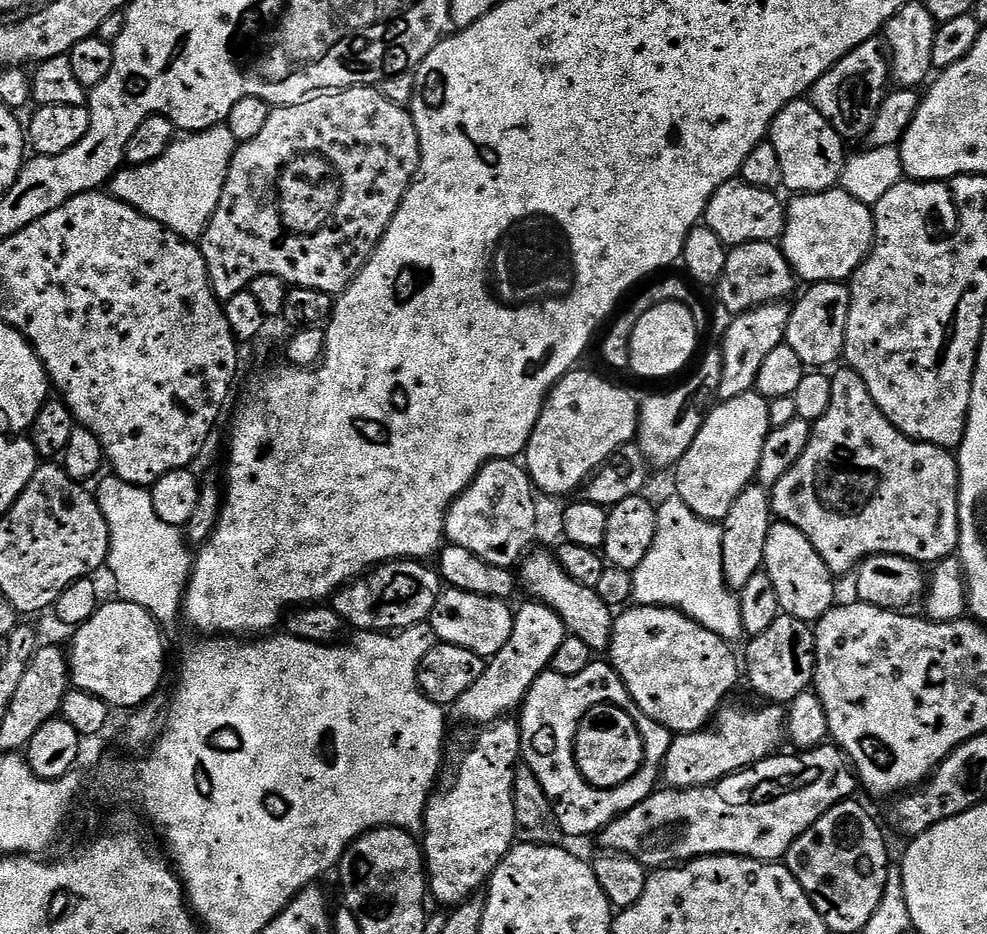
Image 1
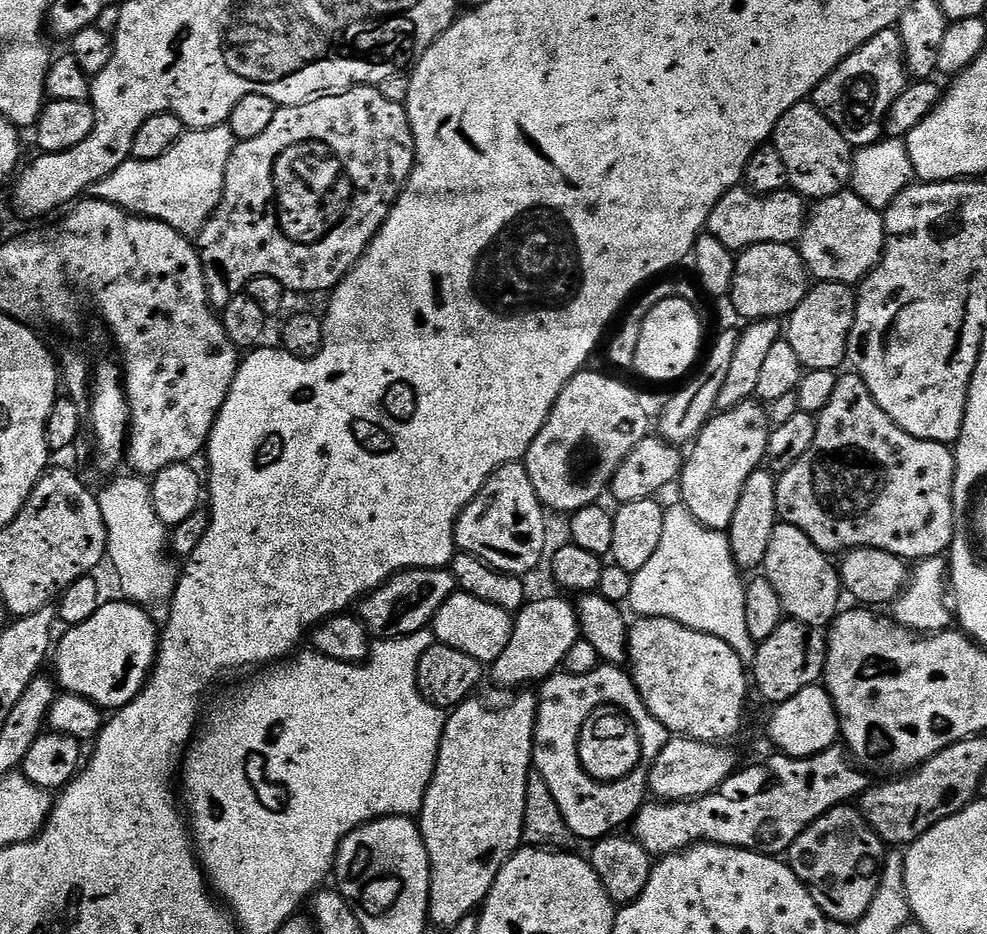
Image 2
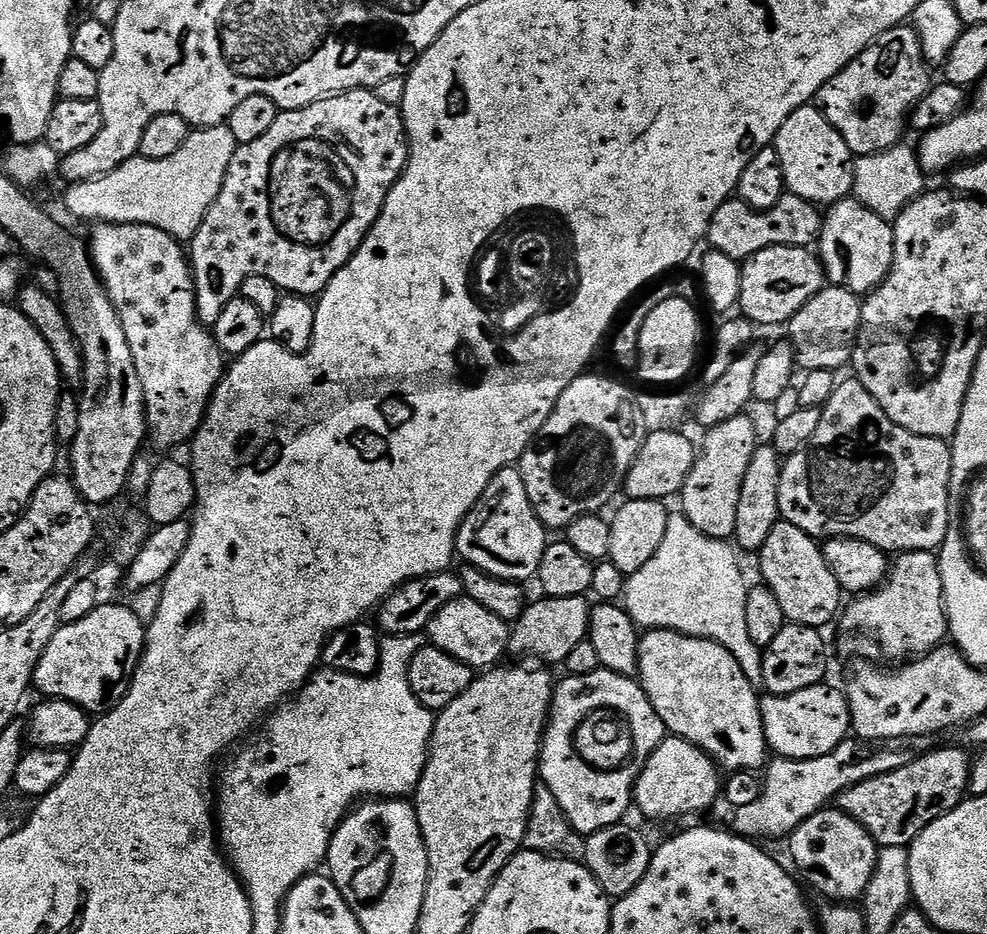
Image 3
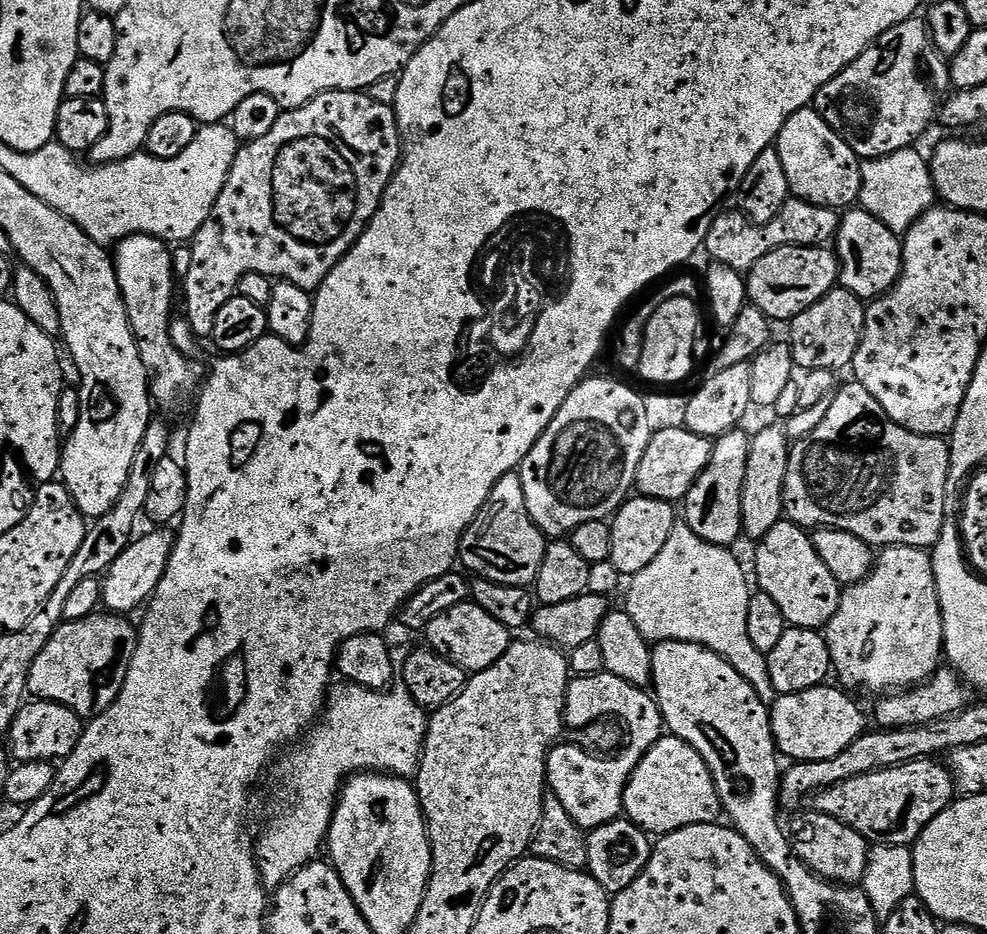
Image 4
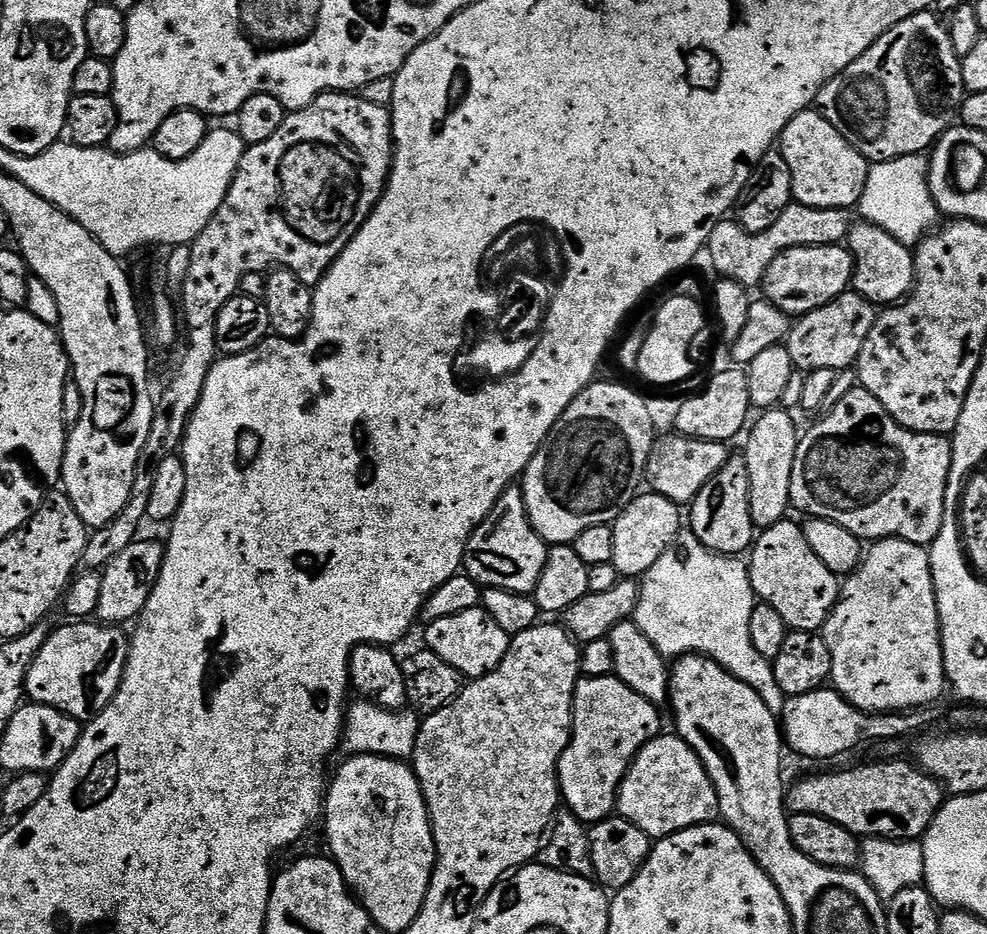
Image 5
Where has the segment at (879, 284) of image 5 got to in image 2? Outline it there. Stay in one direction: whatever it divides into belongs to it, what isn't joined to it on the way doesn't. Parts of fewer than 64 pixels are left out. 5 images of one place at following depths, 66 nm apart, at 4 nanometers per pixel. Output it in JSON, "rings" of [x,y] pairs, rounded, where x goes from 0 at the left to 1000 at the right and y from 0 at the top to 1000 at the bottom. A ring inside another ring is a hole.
{"rings":[[[856,203],[822,222],[809,258],[809,269],[828,301],[867,306],[887,289],[896,271],[897,256],[895,230],[873,216],[866,206]]]}

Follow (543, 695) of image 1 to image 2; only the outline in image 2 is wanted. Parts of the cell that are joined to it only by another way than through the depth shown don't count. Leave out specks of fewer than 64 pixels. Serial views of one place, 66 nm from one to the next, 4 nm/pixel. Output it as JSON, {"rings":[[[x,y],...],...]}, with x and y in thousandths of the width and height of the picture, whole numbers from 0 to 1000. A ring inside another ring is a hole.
{"rings":[[[609,713],[598,722],[576,724],[560,722],[550,729],[545,737],[543,756],[543,779],[539,790],[539,821],[542,830],[549,832],[553,842],[557,842],[557,850],[561,850],[561,859],[565,859],[565,867],[573,878],[573,884],[584,894],[585,900],[603,901],[619,895],[637,881],[644,870],[652,864],[658,851],[657,830],[671,803],[676,799],[679,785],[667,769],[657,762],[650,752],[640,725],[631,714]],[[606,754],[612,756],[632,756],[640,769],[644,771],[650,786],[652,801],[652,818],[646,827],[638,829],[634,842],[600,842],[586,824],[584,807],[582,807],[582,788],[586,784],[592,767]]]}

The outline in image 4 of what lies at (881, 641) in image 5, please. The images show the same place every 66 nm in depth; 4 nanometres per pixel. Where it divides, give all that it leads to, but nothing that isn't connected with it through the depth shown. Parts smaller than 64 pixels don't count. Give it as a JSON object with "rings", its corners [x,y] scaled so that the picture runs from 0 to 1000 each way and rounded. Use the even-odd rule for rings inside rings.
{"rings":[[[909,582],[897,586],[896,591],[887,596],[883,605],[883,612],[873,623],[858,626],[852,633],[851,643],[849,645],[849,653],[845,657],[845,662],[841,662],[841,666],[834,673],[833,680],[835,686],[839,688],[841,696],[841,704],[843,706],[843,718],[846,727],[849,729],[850,736],[855,739],[864,739],[863,737],[876,737],[879,741],[892,741],[891,743],[904,743],[909,739],[919,739],[927,737],[930,732],[935,732],[941,728],[953,714],[954,703],[956,702],[956,667],[954,666],[954,657],[952,656],[952,641],[950,640],[950,632],[948,631],[948,620],[946,619],[946,606],[944,605],[943,594],[937,588],[923,587],[922,585],[910,585]]]}

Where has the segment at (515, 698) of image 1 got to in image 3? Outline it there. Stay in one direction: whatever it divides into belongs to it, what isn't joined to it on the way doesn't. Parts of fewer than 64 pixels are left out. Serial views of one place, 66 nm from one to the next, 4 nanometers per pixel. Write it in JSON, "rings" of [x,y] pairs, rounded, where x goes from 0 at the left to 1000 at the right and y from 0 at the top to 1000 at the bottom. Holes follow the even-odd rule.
{"rings":[[[583,638],[582,640],[546,640],[540,641],[531,652],[529,662],[525,662],[517,672],[515,698],[527,702],[536,698],[544,702],[544,708],[552,712],[570,712],[571,706],[586,692],[596,684],[596,671],[602,650],[596,638]]]}

